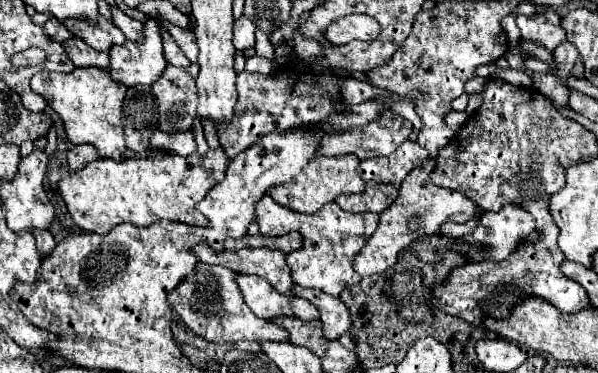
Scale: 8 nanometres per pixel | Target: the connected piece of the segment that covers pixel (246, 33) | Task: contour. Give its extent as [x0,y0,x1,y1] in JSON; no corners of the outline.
[233,16,255,50]

